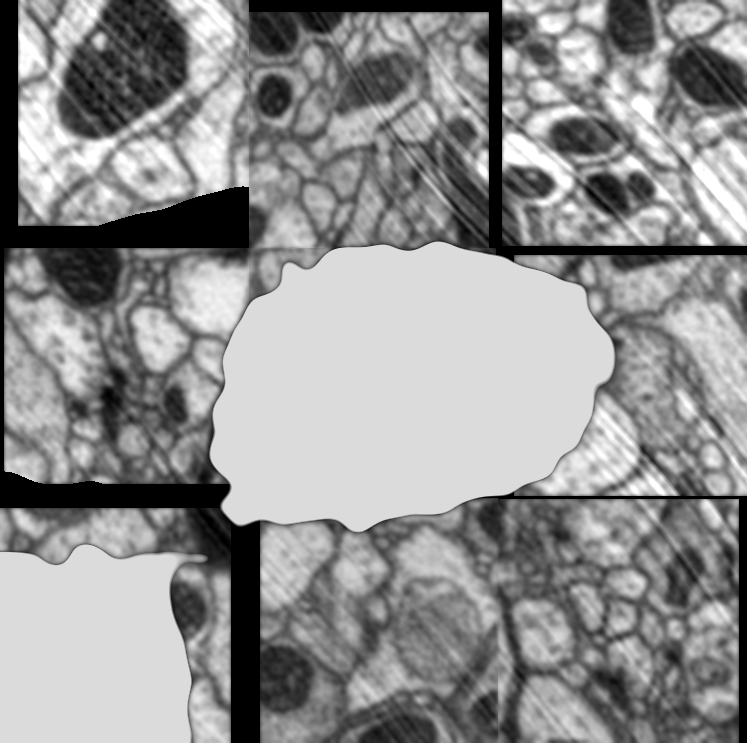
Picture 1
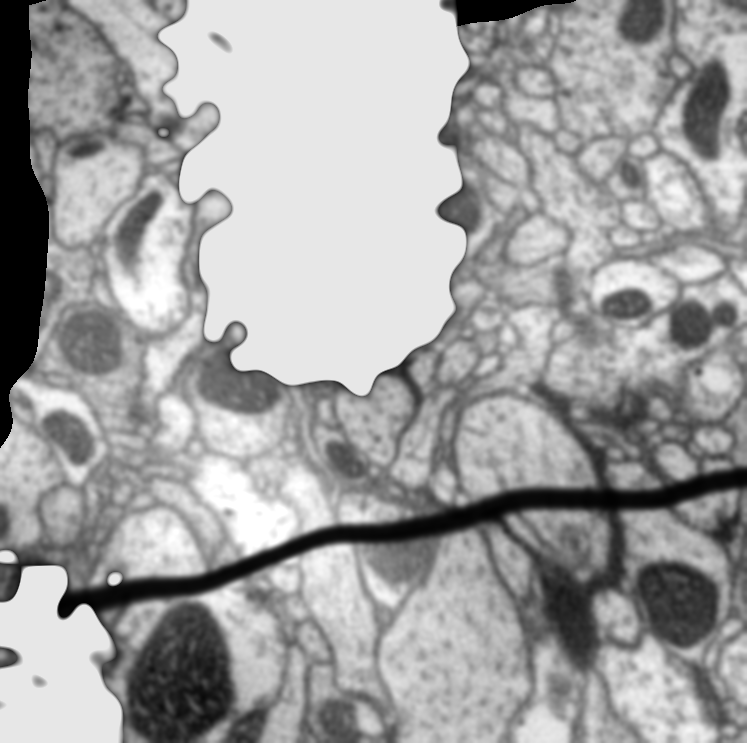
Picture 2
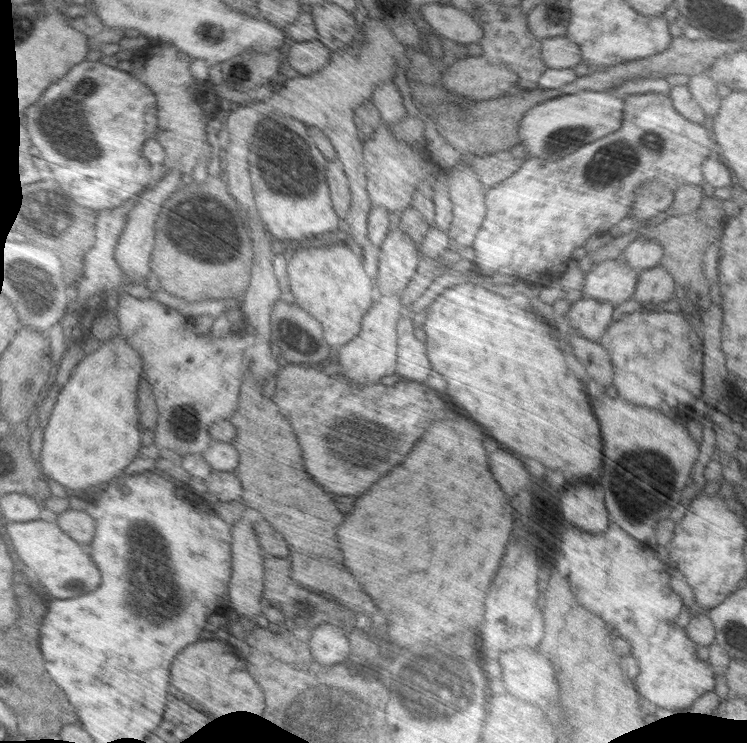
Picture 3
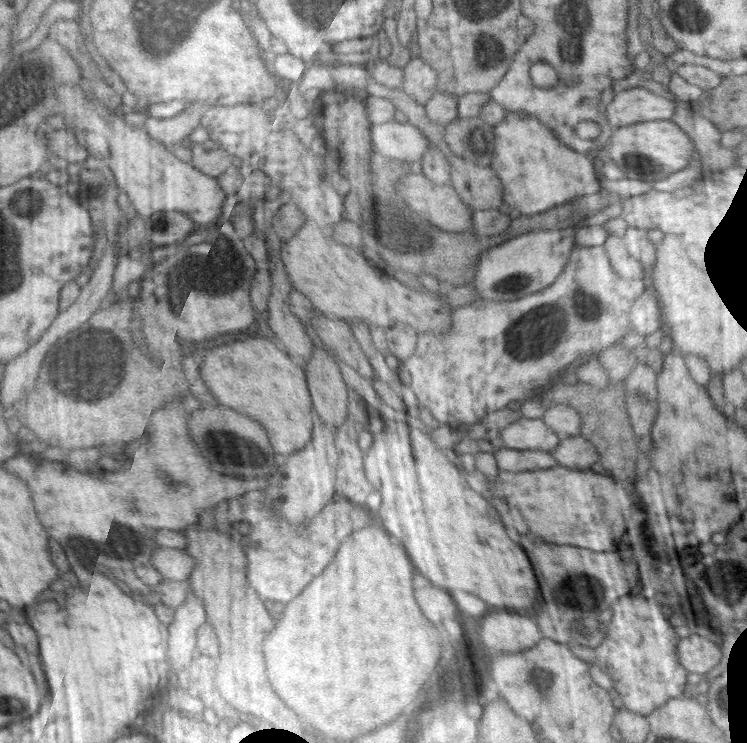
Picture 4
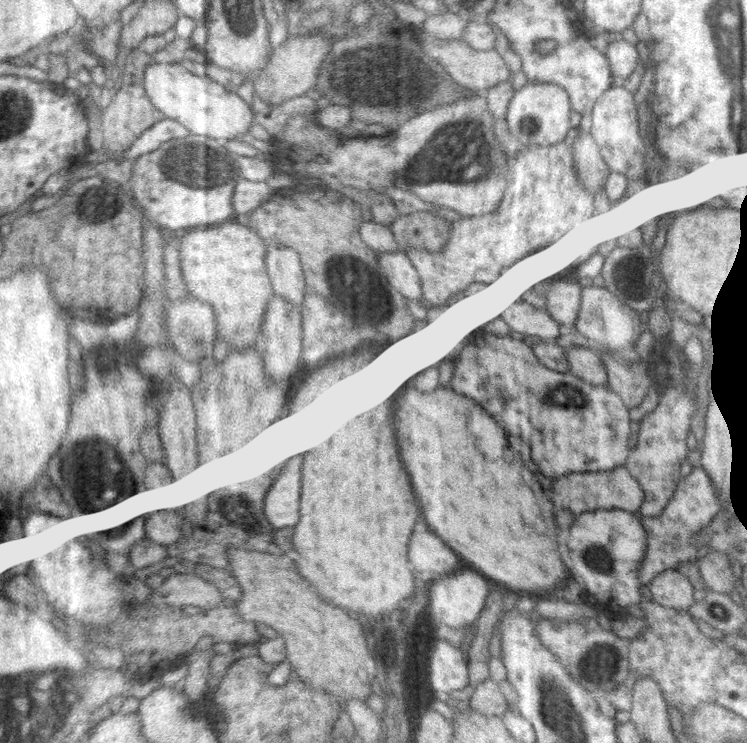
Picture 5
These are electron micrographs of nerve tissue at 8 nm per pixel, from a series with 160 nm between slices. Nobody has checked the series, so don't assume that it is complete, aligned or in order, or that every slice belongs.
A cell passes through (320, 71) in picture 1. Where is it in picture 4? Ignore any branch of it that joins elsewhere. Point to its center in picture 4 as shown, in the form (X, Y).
(215, 162)

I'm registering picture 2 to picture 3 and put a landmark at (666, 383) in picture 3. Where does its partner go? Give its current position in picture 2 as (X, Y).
(716, 509)

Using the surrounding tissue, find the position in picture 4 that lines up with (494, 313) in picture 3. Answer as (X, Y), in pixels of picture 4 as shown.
(417, 441)

